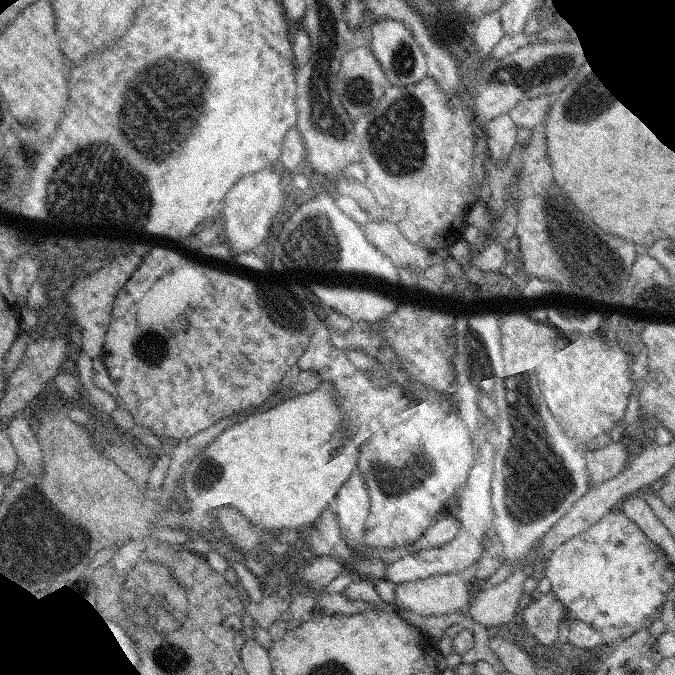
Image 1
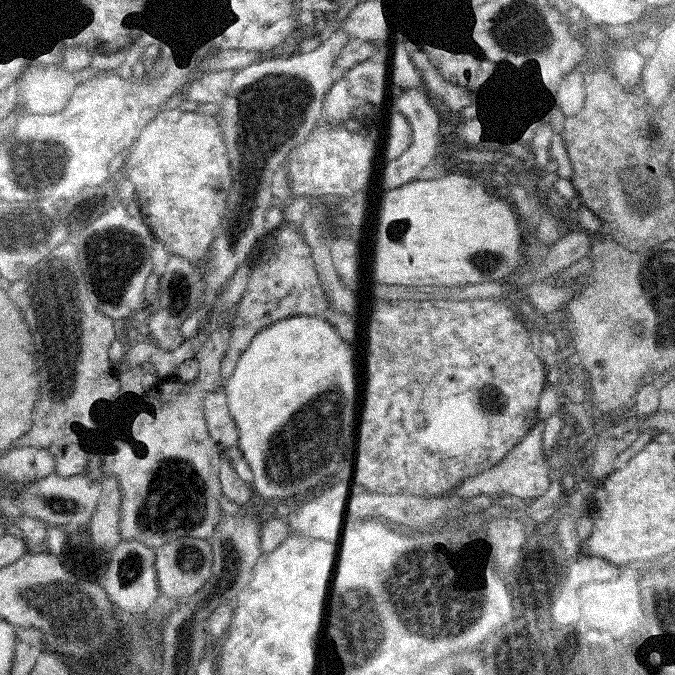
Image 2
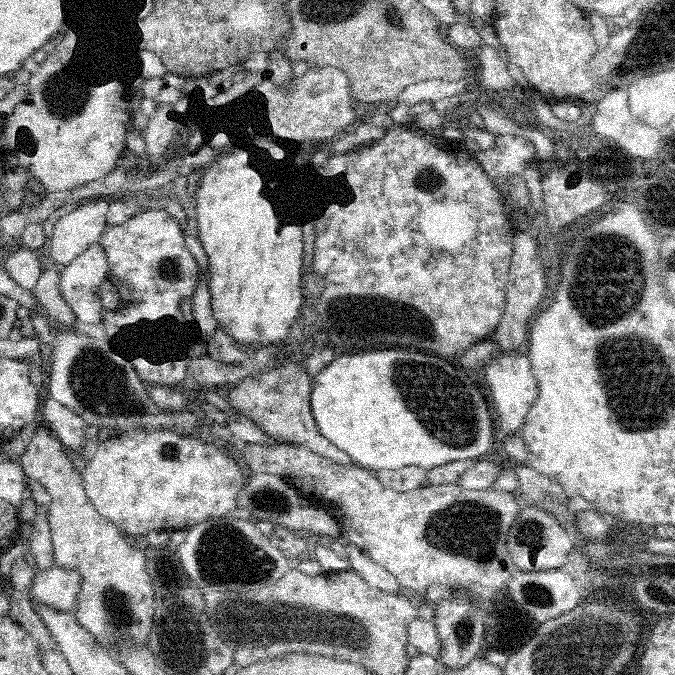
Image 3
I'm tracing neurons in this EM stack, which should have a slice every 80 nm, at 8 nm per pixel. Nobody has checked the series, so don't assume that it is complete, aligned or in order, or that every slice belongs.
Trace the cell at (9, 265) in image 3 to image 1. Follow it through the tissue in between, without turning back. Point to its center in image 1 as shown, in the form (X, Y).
(496, 605)

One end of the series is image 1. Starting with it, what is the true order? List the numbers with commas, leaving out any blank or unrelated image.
1, 2, 3

